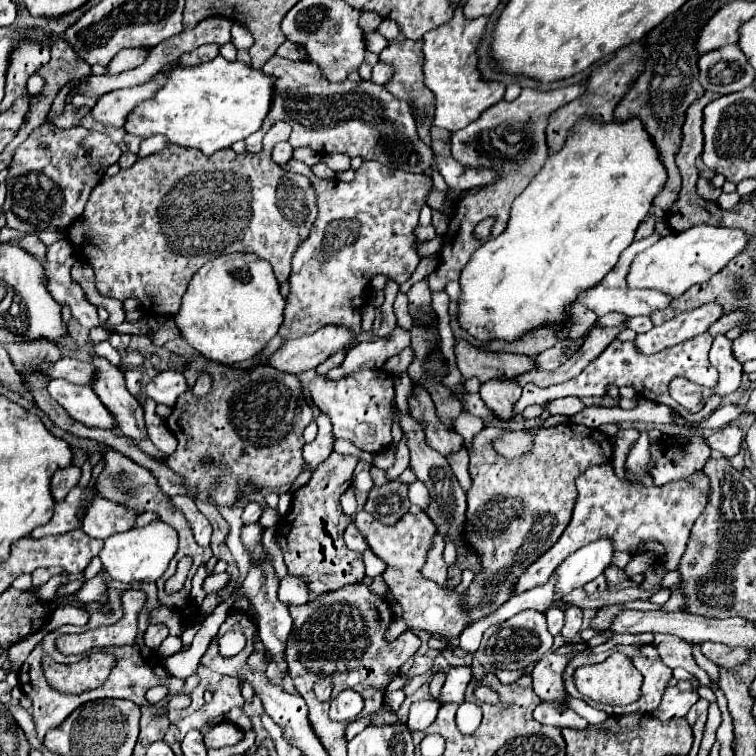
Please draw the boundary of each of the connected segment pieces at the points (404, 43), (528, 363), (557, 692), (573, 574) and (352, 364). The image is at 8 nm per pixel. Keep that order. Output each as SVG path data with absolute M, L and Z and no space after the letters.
M406 38L390 42L382 52L380 60L394 66L394 76L390 78L384 88L398 100L414 102L422 120L430 124L430 112L434 106L432 92L424 86L424 74L422 74L422 42L412 42Z
M456 342L456 360L462 372L462 382L472 376L480 382L492 378L516 378L538 366L536 358L522 354L494 354L470 346L468 342Z
M546 654L546 658L542 658L534 670L532 670L532 684L534 684L534 692L550 704L558 704L566 692L564 692L564 684L562 684L562 672L566 668L570 660L570 654L566 656L558 656L558 654Z
M596 540L570 554L554 572L554 600L600 576L610 566L612 554L614 548L610 540Z
M396 326L396 330L390 336L390 340L376 340L376 342L358 344L354 350L348 352L348 356L342 362L342 366L338 366L336 370L330 370L326 376L328 378L342 378L342 376L352 374L356 370L382 368L382 364L390 356L398 354L400 350L404 350L408 346L410 346L410 332L404 332L400 326Z

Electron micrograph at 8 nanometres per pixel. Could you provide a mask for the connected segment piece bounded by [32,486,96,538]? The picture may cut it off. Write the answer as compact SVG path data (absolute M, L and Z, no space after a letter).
M76 486L74 490L70 490L70 494L62 500L62 502L56 502L54 506L54 516L48 524L44 526L38 526L34 532L32 532L32 538L44 538L44 536L56 536L56 534L66 534L74 528L80 528L80 518L76 516L76 510L80 504L88 506L88 502L96 498L94 490L92 488L80 488Z

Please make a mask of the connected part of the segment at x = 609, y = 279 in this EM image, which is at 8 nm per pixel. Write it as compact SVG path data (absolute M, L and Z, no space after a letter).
M652 234L652 236L644 238L644 240L634 242L630 248L626 248L626 250L620 254L620 260L618 260L618 264L614 266L614 270L610 270L608 276L606 276L598 286L588 288L586 292L582 292L578 300L584 302L590 310L594 310L598 316L604 316L604 314L608 314L608 312L620 312L620 314L632 318L632 316L648 316L648 314L652 314L654 310L666 308L666 306L672 302L666 294L660 294L660 292L656 292L656 290L630 290L630 288L626 286L626 274L628 274L628 266L630 266L630 262L632 262L632 258L634 258L638 252L642 252L644 248L652 246L658 238L660 238L658 234Z

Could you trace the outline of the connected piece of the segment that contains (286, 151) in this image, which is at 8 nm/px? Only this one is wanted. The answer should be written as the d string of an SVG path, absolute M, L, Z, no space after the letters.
M278 142L274 148L272 148L272 160L276 164L284 164L292 158L292 146L288 142Z

